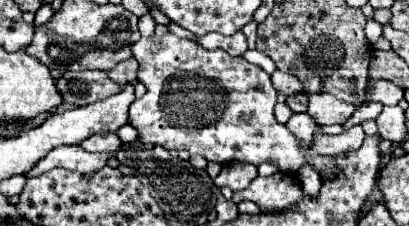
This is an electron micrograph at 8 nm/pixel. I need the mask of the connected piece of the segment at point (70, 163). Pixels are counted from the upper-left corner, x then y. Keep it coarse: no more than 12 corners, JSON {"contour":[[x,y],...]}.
{"contour":[[58,146],[26,174],[52,168],[88,174],[104,168],[114,154],[92,154],[82,146]]}

